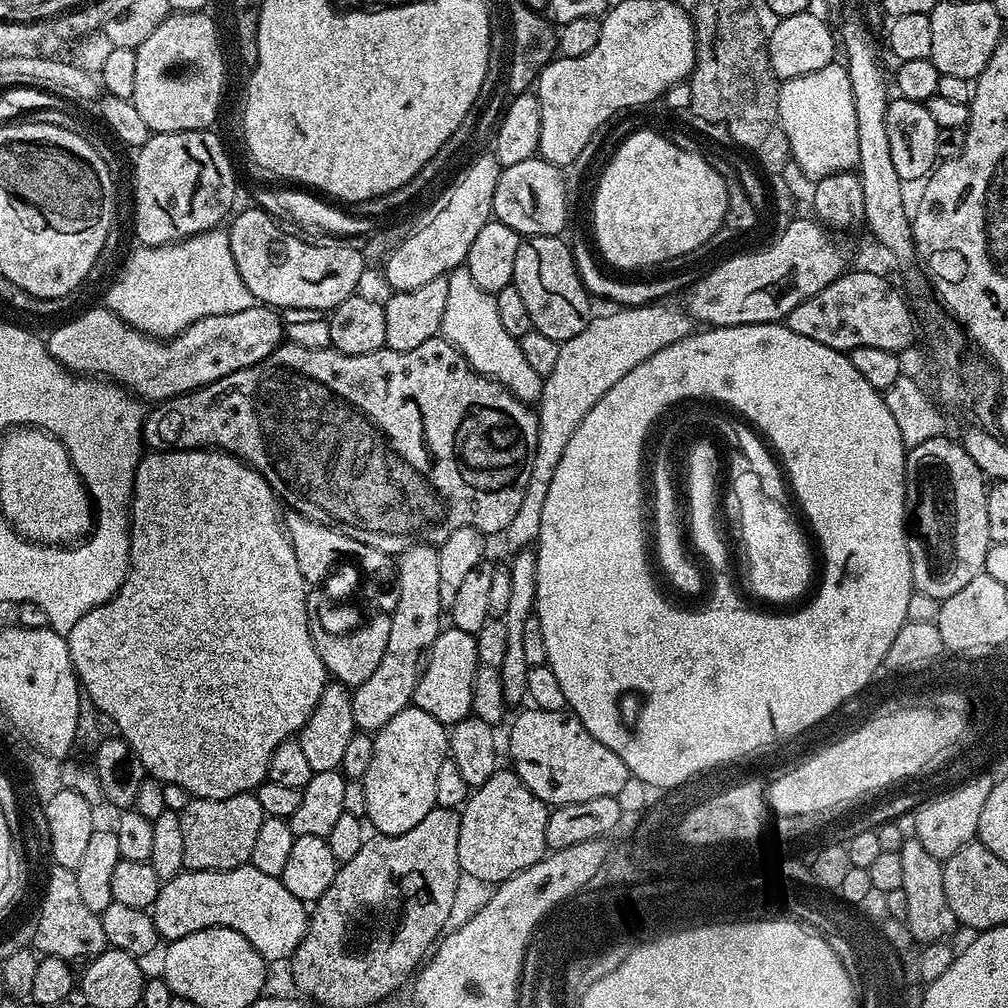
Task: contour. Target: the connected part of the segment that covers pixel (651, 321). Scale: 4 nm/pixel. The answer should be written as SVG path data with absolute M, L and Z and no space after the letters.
M664 302L624 306L612 311L616 312L608 312L605 316L597 315L589 320L582 334L574 334L574 338L563 341L558 350L558 359L554 362L554 370L543 377L538 401L538 446L530 482L526 486L526 494L522 494L522 506L518 506L518 514L514 514L514 522L510 522L506 530L506 536L512 540L539 540L542 506L550 490L550 478L554 478L554 470L562 460L562 450L566 450L566 442L570 442L582 418L590 414L590 410L604 397L606 390L610 390L614 382L630 374L634 366L644 362L658 350L689 336L694 328L693 321L683 311L675 312L674 309L667 308Z

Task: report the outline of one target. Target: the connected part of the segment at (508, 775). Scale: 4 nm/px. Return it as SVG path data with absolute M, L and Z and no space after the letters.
M497 770L486 782L482 782L469 795L460 812L460 829L458 830L458 862L465 877L473 876L484 884L499 886L505 880L526 871L531 864L544 859L548 843L546 842L546 822L549 805L538 799L526 785L521 782L515 771Z

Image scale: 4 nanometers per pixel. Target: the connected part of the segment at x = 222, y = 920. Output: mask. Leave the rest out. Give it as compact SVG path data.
M251 863L227 868L225 872L181 871L179 876L161 883L150 915L165 941L177 940L203 928L229 928L242 934L268 962L287 961L291 957L308 928L309 917L305 901L294 898L279 876L262 874Z

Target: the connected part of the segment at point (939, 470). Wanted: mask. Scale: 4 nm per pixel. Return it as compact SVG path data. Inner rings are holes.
M947 435L930 438L920 446L907 449L904 458L904 511L912 587L917 593L929 596L933 602L958 594L970 578L984 571L986 554L993 543L990 526L986 523L986 477L964 449L963 443L947 440Z

